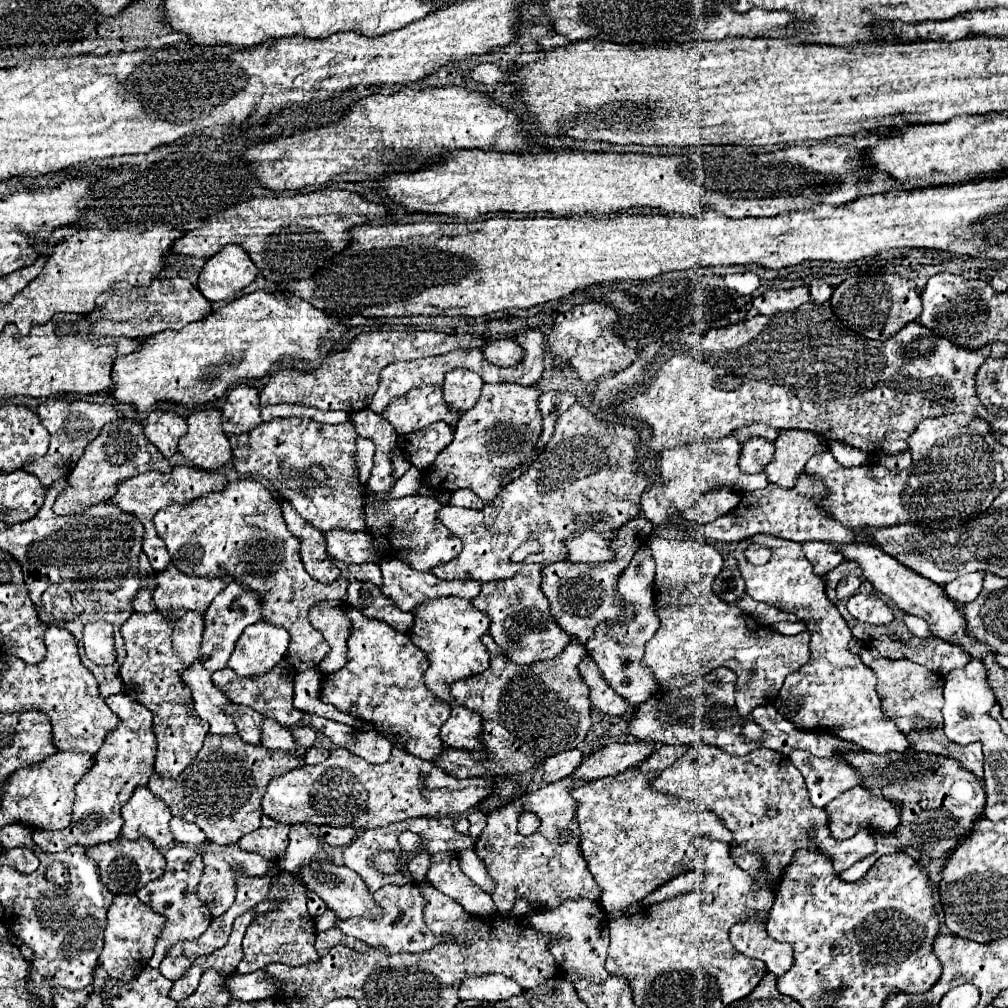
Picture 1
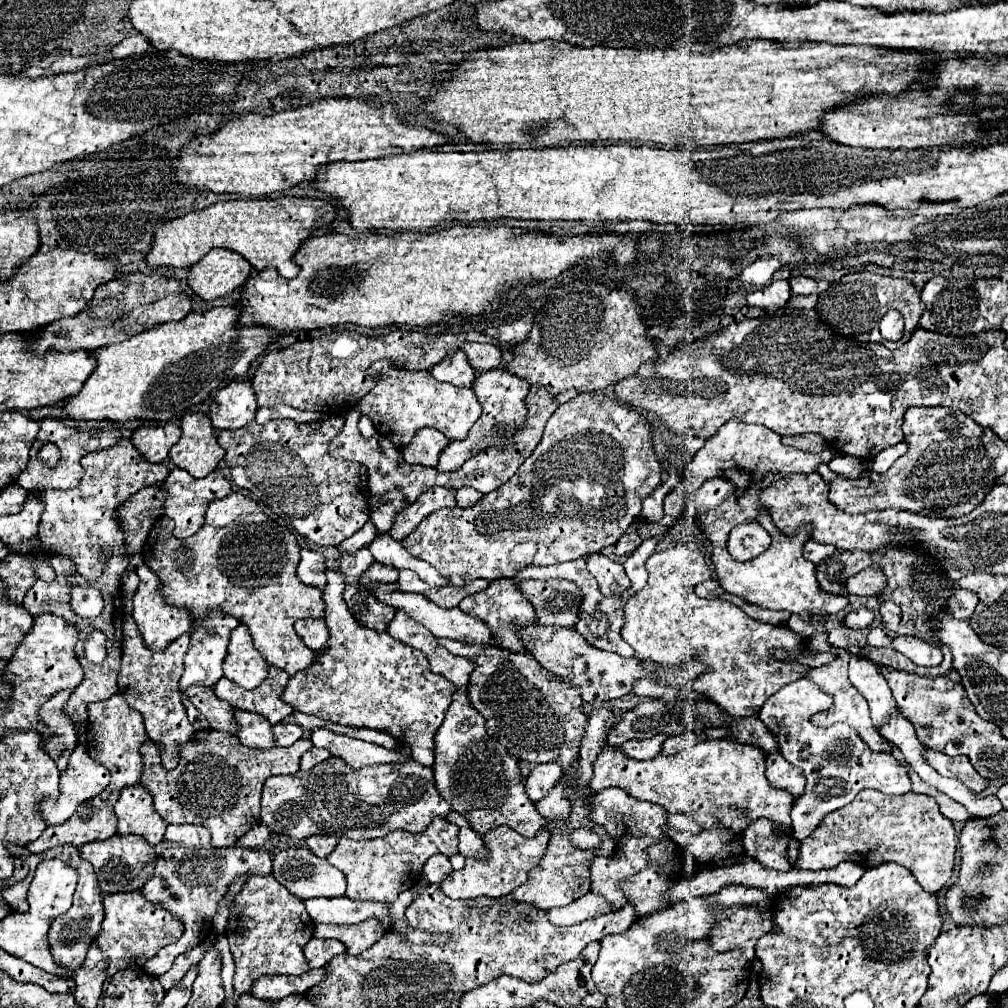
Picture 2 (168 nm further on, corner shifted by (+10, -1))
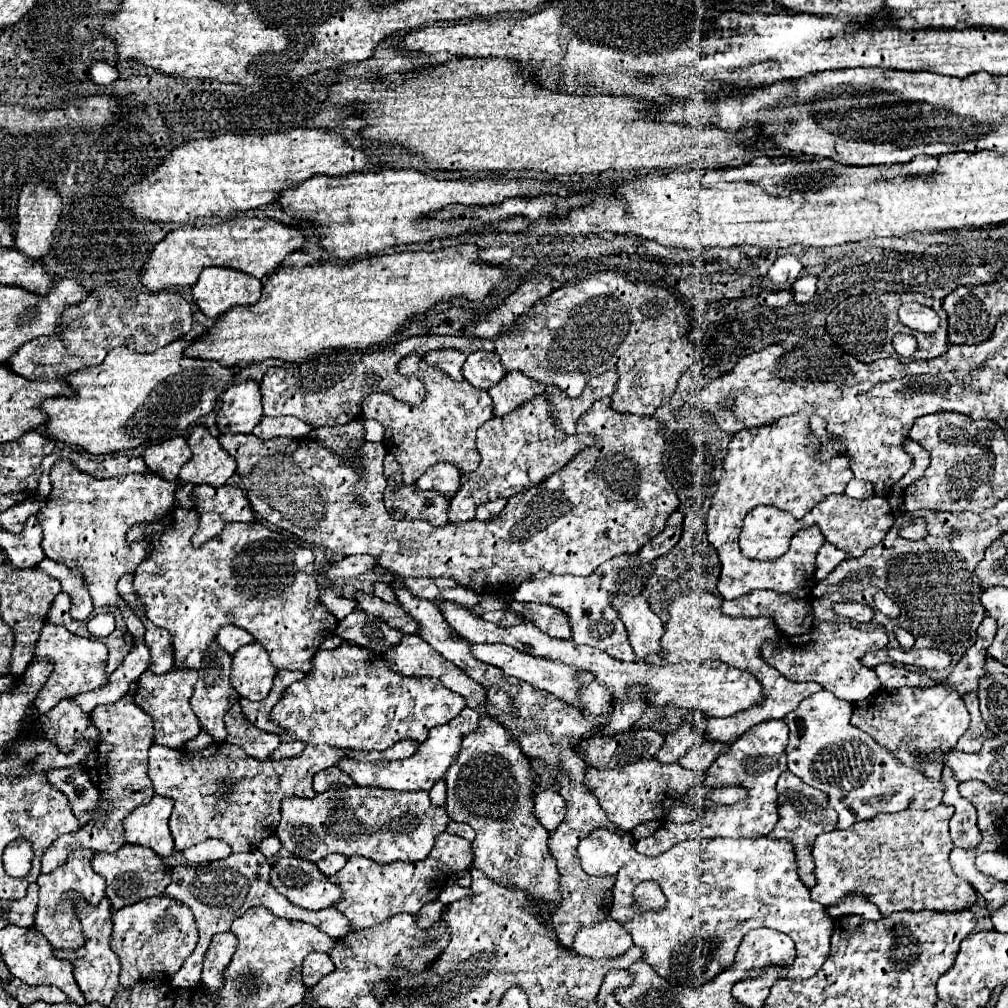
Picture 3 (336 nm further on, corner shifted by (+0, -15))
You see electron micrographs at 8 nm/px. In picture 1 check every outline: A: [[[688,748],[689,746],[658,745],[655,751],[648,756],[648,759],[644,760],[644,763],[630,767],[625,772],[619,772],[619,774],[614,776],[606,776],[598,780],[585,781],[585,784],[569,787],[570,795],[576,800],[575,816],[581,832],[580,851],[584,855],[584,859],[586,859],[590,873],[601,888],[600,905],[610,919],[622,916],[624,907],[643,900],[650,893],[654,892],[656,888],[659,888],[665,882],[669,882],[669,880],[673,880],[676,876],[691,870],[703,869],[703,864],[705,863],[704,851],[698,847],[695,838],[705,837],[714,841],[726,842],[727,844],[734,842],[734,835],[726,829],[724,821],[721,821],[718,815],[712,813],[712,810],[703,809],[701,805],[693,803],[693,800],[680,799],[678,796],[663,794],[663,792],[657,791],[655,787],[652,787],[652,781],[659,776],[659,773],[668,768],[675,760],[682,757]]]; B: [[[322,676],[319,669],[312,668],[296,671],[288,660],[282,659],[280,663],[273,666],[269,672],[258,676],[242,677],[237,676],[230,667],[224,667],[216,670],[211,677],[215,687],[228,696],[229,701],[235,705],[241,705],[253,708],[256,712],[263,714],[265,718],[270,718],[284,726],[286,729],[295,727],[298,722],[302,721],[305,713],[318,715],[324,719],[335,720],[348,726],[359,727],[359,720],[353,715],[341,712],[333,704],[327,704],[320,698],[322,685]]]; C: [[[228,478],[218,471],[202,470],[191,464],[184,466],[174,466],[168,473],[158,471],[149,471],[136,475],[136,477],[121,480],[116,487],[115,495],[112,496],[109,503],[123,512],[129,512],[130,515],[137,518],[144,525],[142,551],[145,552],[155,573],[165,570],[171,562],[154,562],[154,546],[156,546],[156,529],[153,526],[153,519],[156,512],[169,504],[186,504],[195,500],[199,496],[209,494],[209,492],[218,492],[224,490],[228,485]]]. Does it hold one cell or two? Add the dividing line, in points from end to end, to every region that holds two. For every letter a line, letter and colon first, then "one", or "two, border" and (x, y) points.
A: one
B: two, border (297, 671), (293, 680), (292, 704), (304, 713)
C: one

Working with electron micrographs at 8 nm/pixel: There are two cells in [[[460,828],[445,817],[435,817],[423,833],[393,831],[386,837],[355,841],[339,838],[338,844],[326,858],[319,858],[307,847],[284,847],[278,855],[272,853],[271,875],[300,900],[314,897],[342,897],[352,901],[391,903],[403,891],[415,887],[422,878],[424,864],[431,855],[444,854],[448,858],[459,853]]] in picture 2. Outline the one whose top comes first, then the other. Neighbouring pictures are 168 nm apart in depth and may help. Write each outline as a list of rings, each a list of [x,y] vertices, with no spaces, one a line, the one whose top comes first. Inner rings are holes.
[[[435,817],[423,833],[413,834],[393,831],[386,837],[355,841],[346,837],[339,838],[332,853],[326,857],[330,865],[346,876],[345,896],[352,901],[374,901],[391,903],[403,891],[415,887],[422,878],[424,864],[431,855],[444,854],[448,858],[459,853],[458,834],[460,828],[445,817]]]
[[[284,847],[286,851],[280,851],[278,855],[272,853],[271,875],[292,895],[300,900],[314,897],[342,897],[347,889],[346,876],[342,871],[330,865],[326,858],[319,858],[311,853],[307,847]]]

